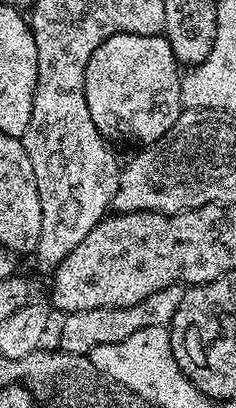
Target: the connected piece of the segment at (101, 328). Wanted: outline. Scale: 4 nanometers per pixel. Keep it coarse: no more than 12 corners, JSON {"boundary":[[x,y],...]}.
{"boundary":[[185,288],[134,306],[67,312],[63,351],[86,355],[140,329],[169,326]]}

